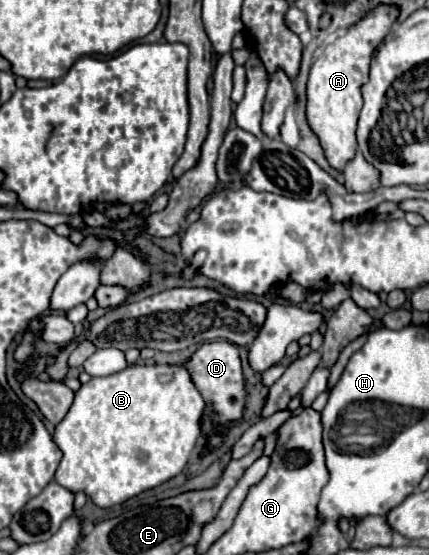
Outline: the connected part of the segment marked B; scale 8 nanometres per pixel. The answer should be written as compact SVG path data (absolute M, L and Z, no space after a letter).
M129 365L115 375L93 377L81 385L65 419L55 425L53 441L61 449L63 459L53 481L71 493L83 491L101 509L125 503L183 471L201 435L199 419L203 411L205 401L201 393L197 393L197 387L189 381L189 373L179 365Z

